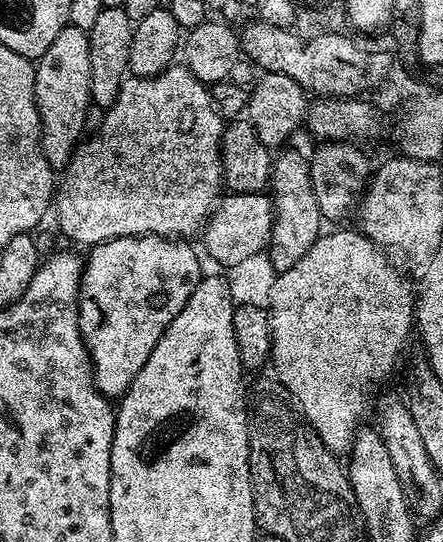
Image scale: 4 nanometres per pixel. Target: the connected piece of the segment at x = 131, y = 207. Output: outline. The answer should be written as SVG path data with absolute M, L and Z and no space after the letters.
M174 64L154 78L126 77L114 106L104 111L105 123L97 130L94 138L86 137L73 159L69 161L59 178L59 185L55 190L55 214L57 210L57 226L73 242L78 242L84 248L92 248L107 240L116 238L131 238L138 234L157 234L160 238L175 238L181 240L192 239L192 234L200 235L214 206L219 201L223 190L223 175L221 172L221 136L223 133L223 119L220 112L213 106L213 95L210 87L200 82L195 75L183 64Z

